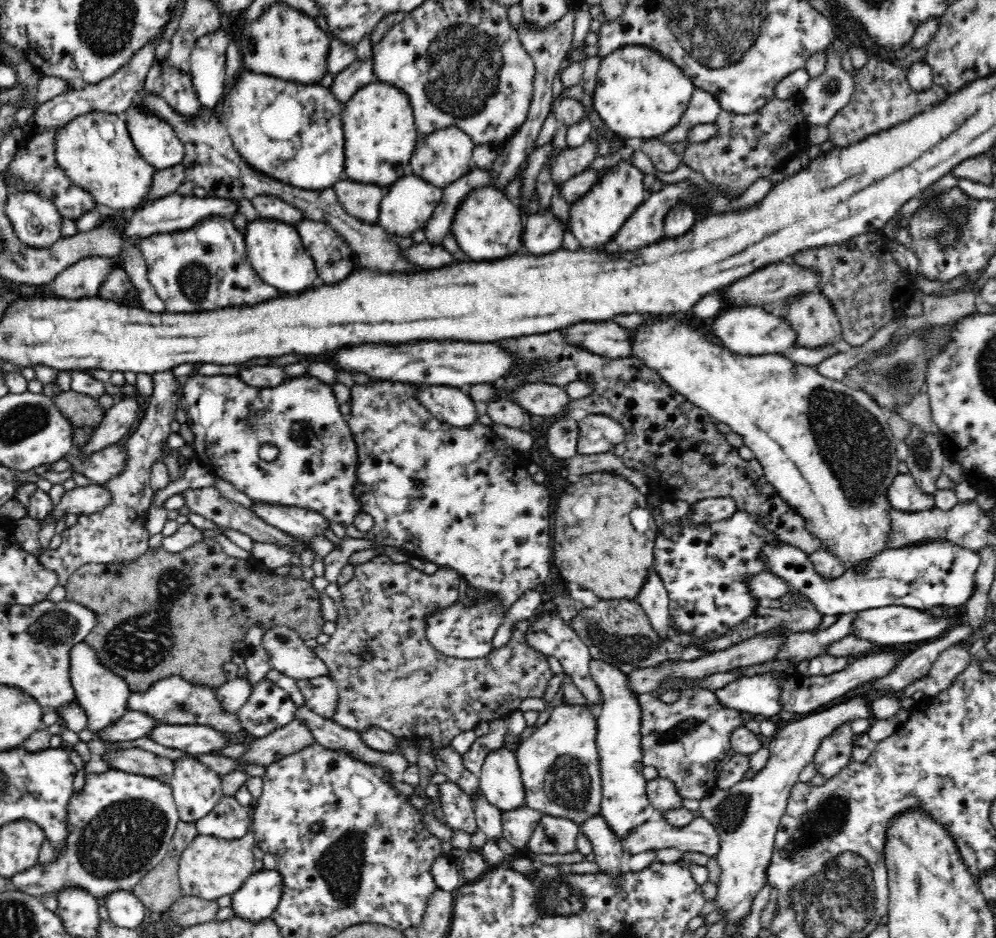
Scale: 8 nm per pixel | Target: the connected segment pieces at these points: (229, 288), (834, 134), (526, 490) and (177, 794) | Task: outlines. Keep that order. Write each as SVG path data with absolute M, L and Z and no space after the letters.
M209 216L203 218L200 222L194 224L194 226L188 227L188 230L152 234L152 236L148 236L148 238L141 238L139 240L139 248L142 256L144 257L144 261L146 261L146 277L148 277L148 281L150 281L150 284L154 291L156 291L156 294L162 299L162 301L164 301L166 310L171 313L203 313L234 306L254 306L256 304L260 304L260 302L272 300L272 298L280 298L285 295L290 295L278 291L278 289L273 286L267 285L264 280L260 278L260 275L258 275L258 273L252 268L252 265L247 261L244 233L240 233L240 231L234 227L232 220L226 219L226 217Z
M879 53L872 56L862 69L856 69L854 75L855 81L860 82L856 92L848 106L835 115L827 125L828 136L834 142L834 146L848 146L896 124L908 122L912 116L922 114L928 108L944 102L949 95L936 85L926 91L913 90L907 82L907 70L901 68L897 61L880 58Z
M371 378L368 384L355 383L350 388L350 414L346 417L348 427L352 430L352 437L358 449L358 470L356 470L356 486L354 493L360 501L360 512L370 514L374 519L374 526L368 532L360 532L354 525L344 525L347 535L354 539L368 539L384 547L394 548L395 551L406 551L410 558L423 559L439 566L439 569L451 569L457 572L460 582L467 583L467 587L474 588L476 596L471 601L473 605L462 602L438 609L426 617L425 633L431 645L441 654L452 658L478 659L485 658L494 649L492 639L496 629L502 624L504 612L514 605L528 590L539 590L550 574L550 558L553 551L550 548L550 494L542 483L536 483L533 475L526 469L527 458L522 453L510 447L492 428L474 423L466 428L452 426L437 419L416 398L417 385L392 382Z
M194 755L174 760L174 772L167 781L182 822L198 822L223 798L221 777Z

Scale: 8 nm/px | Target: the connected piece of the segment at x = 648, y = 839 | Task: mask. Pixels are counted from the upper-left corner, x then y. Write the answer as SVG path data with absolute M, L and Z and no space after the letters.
M657 816L648 820L648 822L642 823L642 826L630 830L630 834L621 843L624 852L632 855L639 852L646 852L646 850L663 848L677 848L683 853L701 852L702 854L707 854L709 857L716 857L716 854L720 852L720 835L714 829L714 825L710 824L704 817L694 818L688 826L680 828L668 824L666 819Z

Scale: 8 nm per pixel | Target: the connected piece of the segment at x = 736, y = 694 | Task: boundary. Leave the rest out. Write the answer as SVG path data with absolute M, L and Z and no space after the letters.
M764 673L760 676L738 677L729 682L724 688L713 690L718 702L726 708L736 709L742 714L758 715L760 718L769 718L781 711L779 703L780 687L777 685L780 677L786 678L788 674L784 673Z

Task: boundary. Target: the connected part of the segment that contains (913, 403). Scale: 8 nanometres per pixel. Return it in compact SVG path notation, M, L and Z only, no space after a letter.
M918 390L908 404L900 404L900 406L896 404L894 412L898 412L904 420L913 423L913 426L921 428L924 432L940 435L940 429L936 428L936 423L932 419L932 409L930 409L927 392Z

